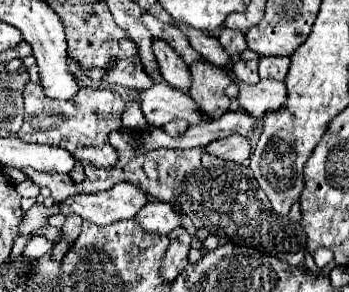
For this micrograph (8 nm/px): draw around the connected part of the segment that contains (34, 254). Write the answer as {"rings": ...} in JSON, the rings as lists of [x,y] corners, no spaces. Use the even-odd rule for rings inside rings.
{"rings":[[[44,236],[32,237],[24,248],[22,256],[31,261],[40,258],[53,249],[53,242]]]}

